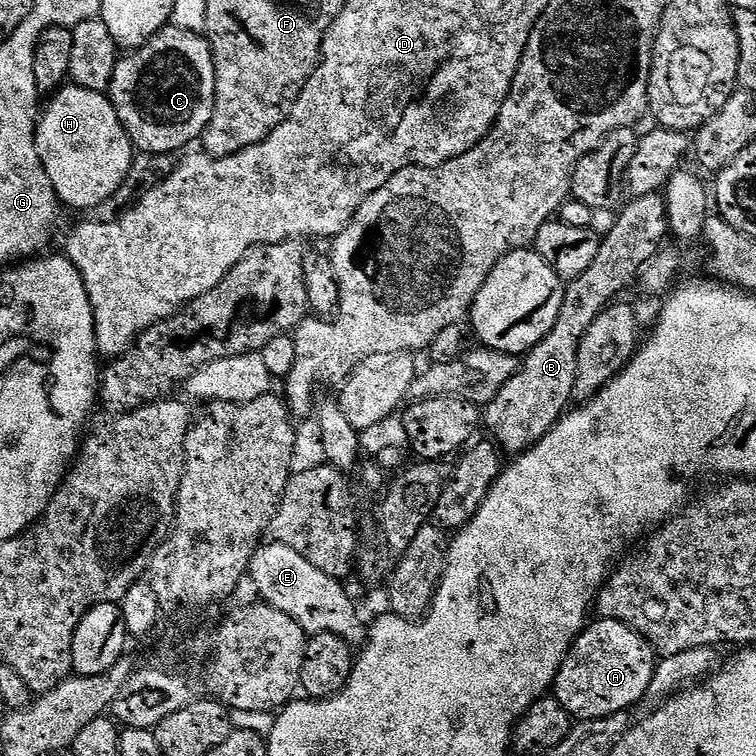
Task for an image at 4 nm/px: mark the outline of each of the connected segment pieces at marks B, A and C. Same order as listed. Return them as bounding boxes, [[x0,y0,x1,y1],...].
[[482,195,669,456],[554,620,654,721],[106,28,216,156]]

